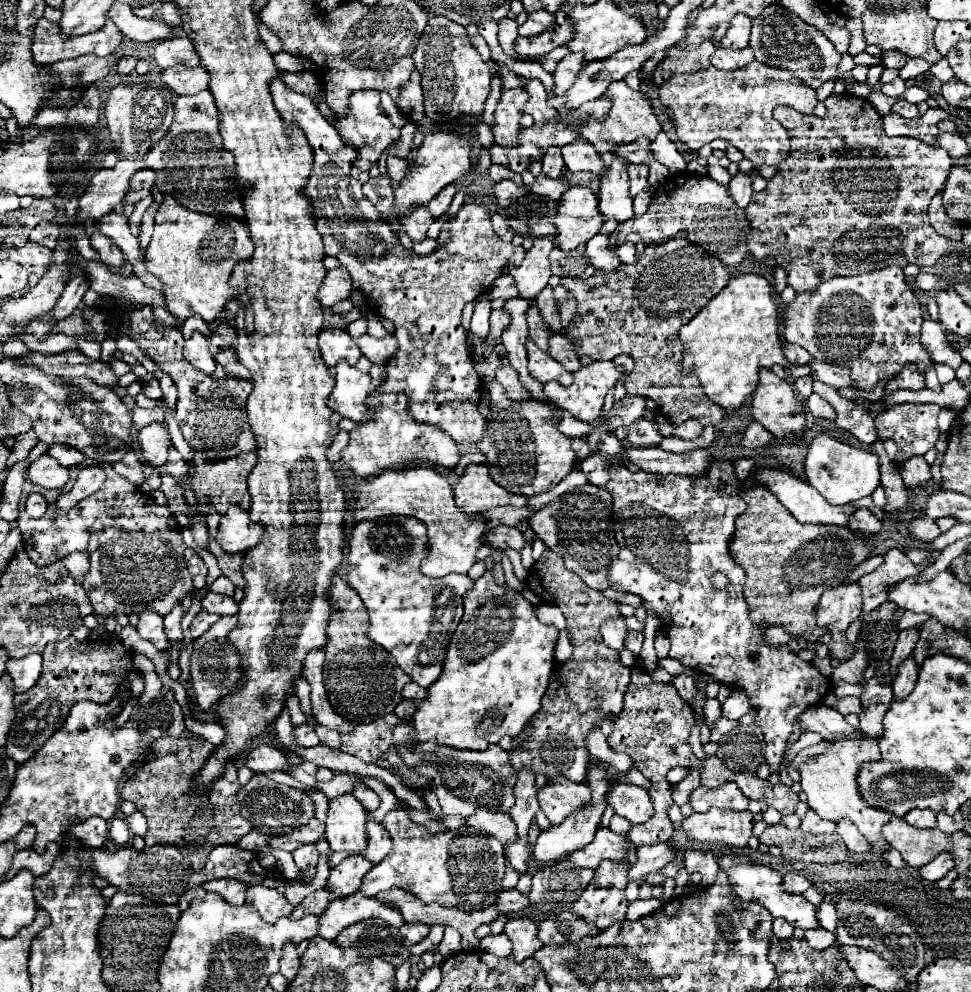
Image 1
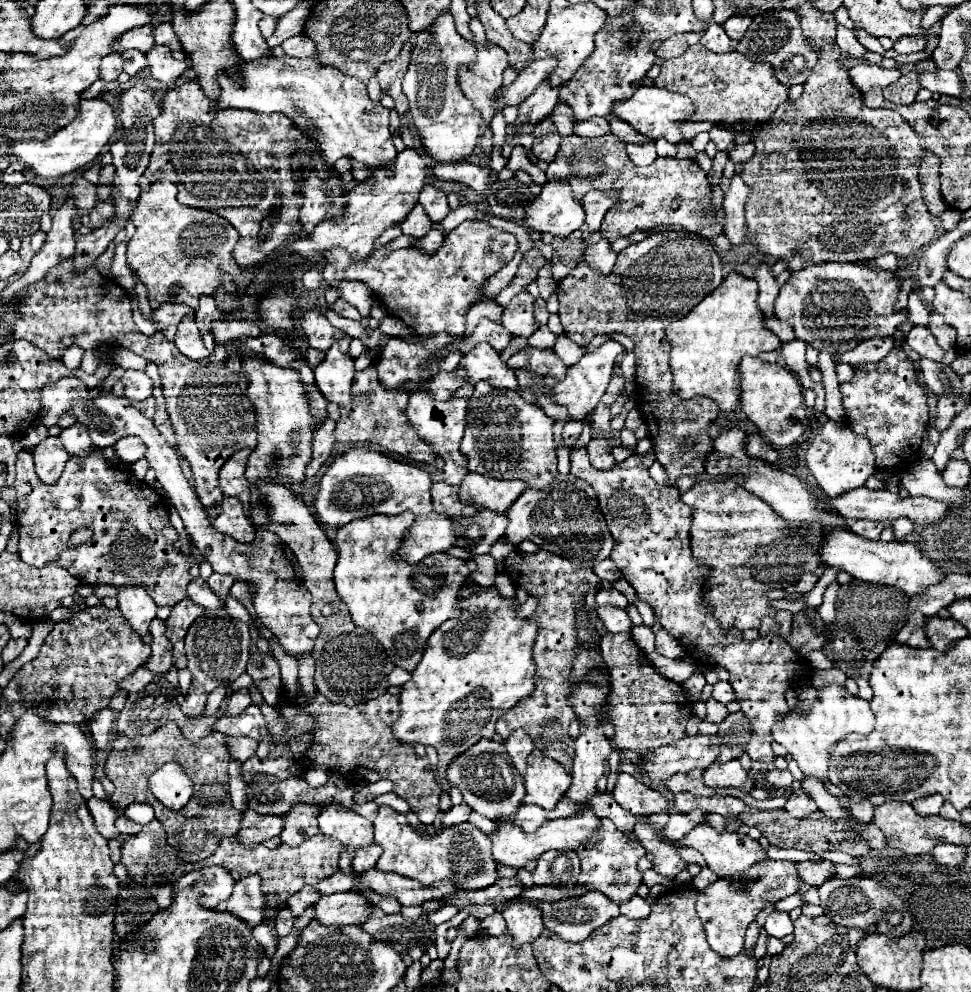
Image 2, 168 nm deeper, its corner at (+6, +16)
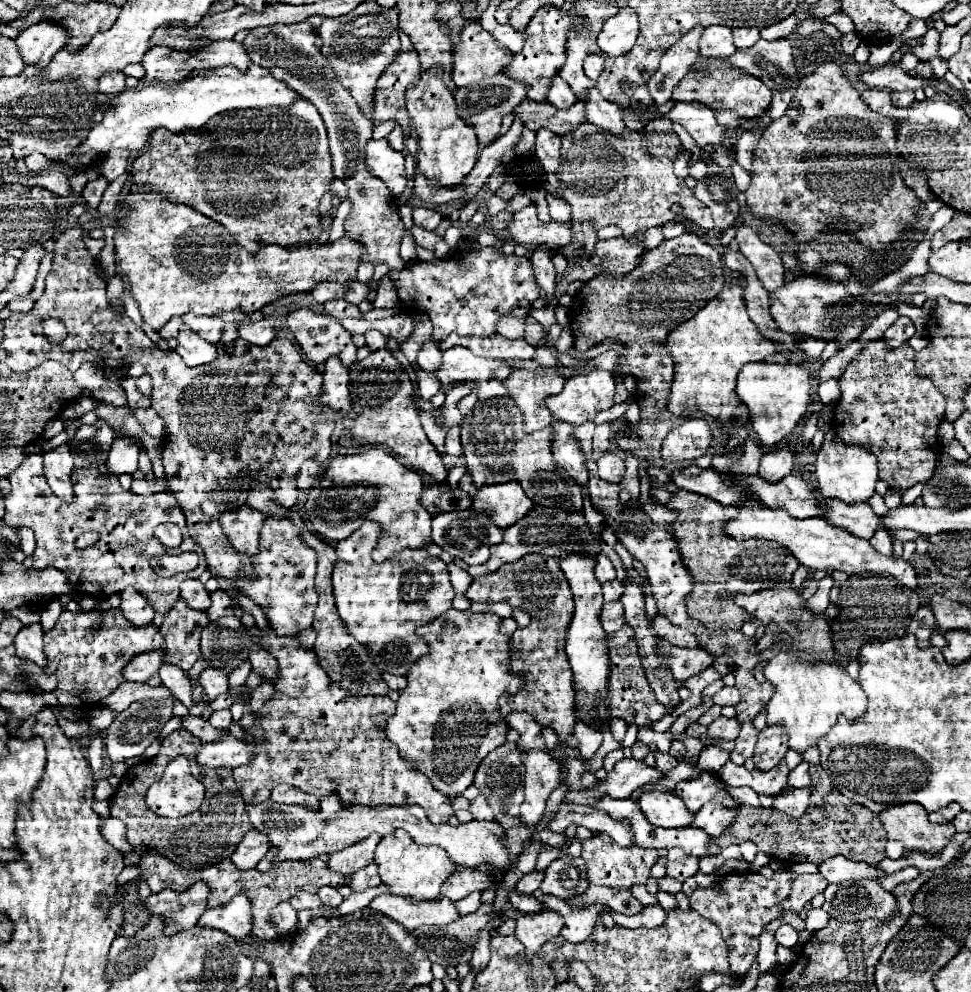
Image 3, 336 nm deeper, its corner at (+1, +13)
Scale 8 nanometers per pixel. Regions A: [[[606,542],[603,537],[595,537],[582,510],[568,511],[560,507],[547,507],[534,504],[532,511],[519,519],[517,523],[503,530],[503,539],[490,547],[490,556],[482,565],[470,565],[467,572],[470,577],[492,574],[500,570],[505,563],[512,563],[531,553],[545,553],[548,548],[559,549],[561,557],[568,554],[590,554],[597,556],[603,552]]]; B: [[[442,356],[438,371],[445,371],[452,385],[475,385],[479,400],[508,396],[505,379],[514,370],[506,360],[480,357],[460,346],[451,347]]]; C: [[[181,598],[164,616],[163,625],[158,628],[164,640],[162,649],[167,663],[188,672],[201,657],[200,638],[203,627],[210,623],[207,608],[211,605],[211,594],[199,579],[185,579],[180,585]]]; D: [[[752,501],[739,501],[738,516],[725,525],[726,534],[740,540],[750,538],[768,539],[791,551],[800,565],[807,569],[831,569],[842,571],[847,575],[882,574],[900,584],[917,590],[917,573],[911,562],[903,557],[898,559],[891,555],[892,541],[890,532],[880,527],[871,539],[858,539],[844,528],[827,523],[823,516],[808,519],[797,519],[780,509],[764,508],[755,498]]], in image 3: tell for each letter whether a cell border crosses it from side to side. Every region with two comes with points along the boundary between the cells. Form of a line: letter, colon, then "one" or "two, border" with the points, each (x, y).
A: one
B: one
C: two, border (181, 598), (194, 609), (205, 612)
D: two, border (868, 540), (874, 548), (883, 554), (890, 555)

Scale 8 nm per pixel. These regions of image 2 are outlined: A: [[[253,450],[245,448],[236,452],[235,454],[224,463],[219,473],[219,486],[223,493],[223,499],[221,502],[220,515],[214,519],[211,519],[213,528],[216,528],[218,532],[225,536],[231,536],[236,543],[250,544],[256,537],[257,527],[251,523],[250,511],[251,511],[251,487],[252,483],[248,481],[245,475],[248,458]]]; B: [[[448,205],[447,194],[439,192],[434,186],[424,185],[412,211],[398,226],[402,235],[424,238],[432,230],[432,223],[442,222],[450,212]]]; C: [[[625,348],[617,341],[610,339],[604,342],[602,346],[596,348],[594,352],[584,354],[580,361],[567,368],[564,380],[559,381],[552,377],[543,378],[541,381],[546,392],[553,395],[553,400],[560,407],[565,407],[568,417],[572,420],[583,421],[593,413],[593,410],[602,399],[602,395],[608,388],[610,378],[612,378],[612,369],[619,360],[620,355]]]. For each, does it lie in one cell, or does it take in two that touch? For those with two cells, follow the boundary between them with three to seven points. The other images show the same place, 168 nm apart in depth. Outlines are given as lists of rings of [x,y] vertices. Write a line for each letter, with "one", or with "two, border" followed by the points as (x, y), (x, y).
A: two, border (223, 497), (236, 497), (248, 514)
B: two, border (417, 203), (424, 213), (433, 222)
C: one

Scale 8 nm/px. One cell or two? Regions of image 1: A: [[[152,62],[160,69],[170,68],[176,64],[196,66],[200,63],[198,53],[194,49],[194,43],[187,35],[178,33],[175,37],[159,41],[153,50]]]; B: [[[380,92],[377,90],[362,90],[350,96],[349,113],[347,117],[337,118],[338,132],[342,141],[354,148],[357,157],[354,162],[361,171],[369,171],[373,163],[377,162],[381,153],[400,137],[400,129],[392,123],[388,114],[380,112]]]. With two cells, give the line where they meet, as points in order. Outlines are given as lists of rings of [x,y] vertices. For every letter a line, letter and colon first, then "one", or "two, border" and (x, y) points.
A: one
B: one

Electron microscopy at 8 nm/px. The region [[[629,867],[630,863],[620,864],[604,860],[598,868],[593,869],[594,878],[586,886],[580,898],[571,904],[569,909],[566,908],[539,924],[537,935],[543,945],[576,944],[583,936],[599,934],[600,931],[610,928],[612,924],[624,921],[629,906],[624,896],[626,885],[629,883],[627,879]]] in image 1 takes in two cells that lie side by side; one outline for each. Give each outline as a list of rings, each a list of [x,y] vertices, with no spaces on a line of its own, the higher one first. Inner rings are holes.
[[[604,860],[600,863],[598,868],[593,869],[594,878],[586,886],[580,898],[570,905],[571,912],[579,916],[583,923],[591,924],[601,931],[610,928],[612,924],[624,921],[627,918],[626,910],[629,906],[626,896],[624,896],[626,885],[629,883],[627,879],[629,867],[630,863],[620,864],[611,860]]]
[[[566,908],[552,915],[552,918],[541,922],[537,935],[543,945],[576,944],[583,936],[596,935],[600,931],[591,924],[583,923],[579,916],[571,912],[570,908]]]

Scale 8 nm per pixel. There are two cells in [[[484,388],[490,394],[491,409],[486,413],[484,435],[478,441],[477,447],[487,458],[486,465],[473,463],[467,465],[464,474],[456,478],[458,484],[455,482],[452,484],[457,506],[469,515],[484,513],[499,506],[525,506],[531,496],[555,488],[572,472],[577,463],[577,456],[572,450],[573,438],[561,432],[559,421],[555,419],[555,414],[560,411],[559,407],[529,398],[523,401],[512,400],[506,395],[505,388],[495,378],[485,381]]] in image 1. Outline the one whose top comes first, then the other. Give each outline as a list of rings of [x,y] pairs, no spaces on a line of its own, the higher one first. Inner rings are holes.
[[[495,378],[485,381],[484,388],[490,394],[491,409],[486,413],[484,435],[478,441],[477,447],[487,458],[485,464],[490,466],[492,480],[505,488],[507,492],[527,496],[527,498],[555,488],[572,472],[577,463],[577,456],[572,450],[573,438],[561,432],[559,421],[555,419],[555,414],[560,411],[559,407],[529,398],[523,401],[512,400],[506,395],[505,388]]]
[[[472,463],[463,473],[452,487],[457,506],[466,514],[484,513],[499,506],[522,507],[528,502],[527,496],[511,494],[494,482],[490,466]]]

